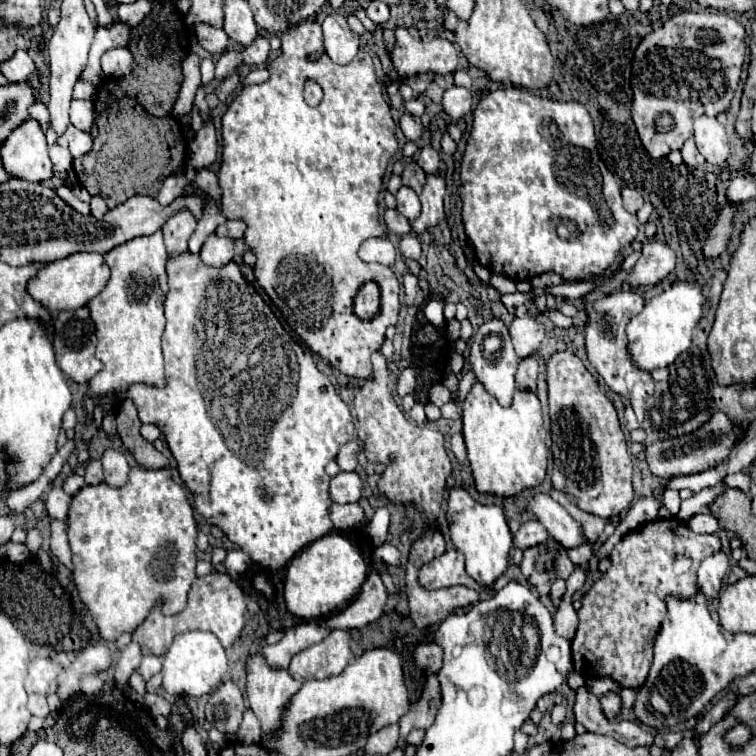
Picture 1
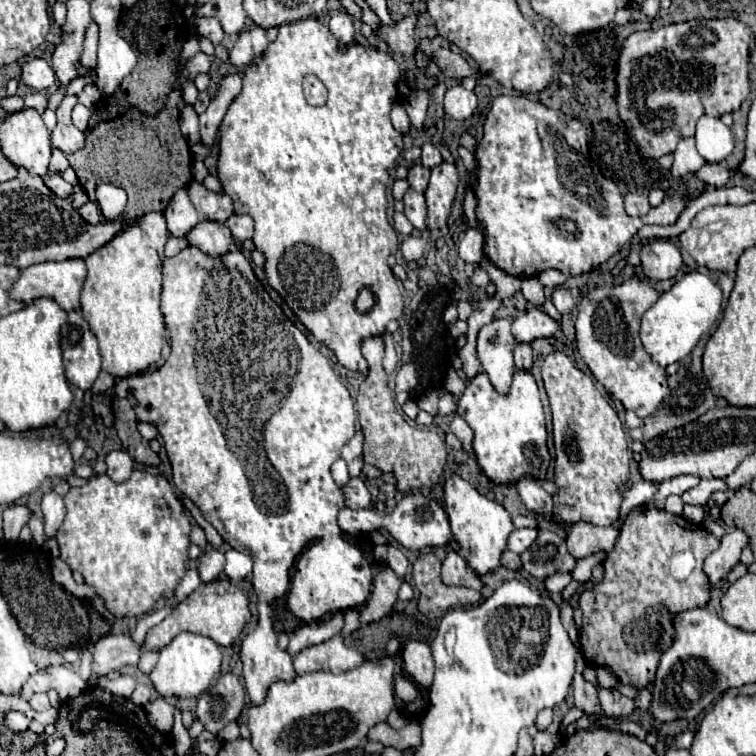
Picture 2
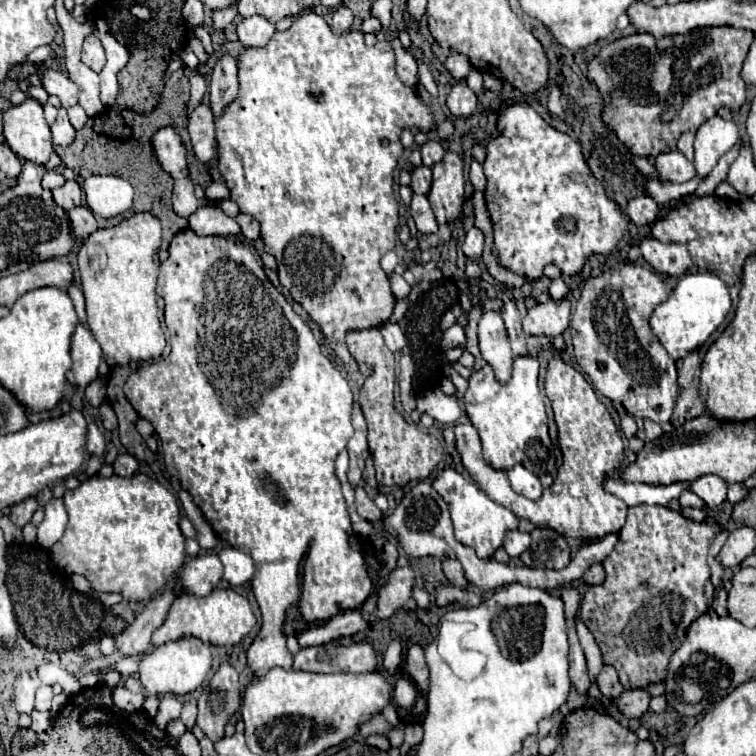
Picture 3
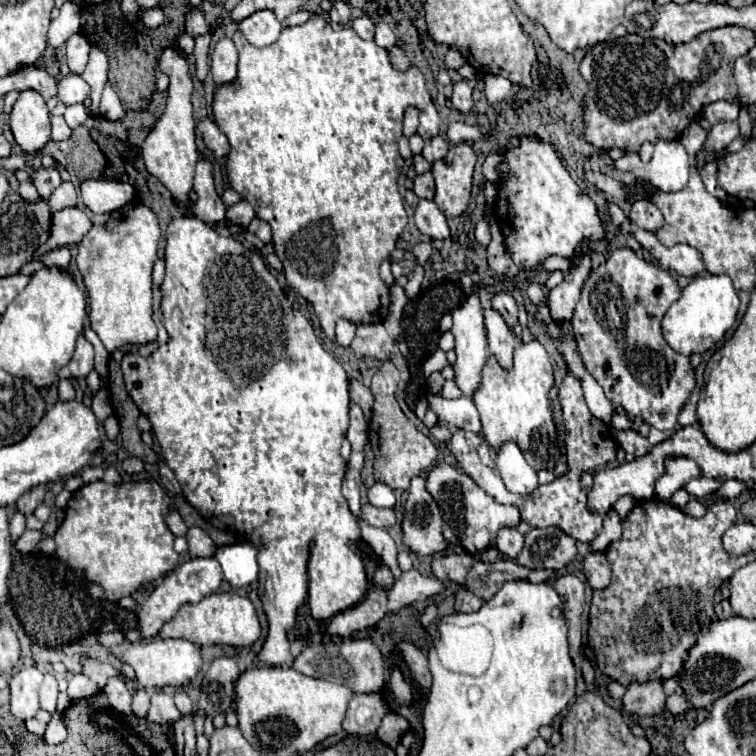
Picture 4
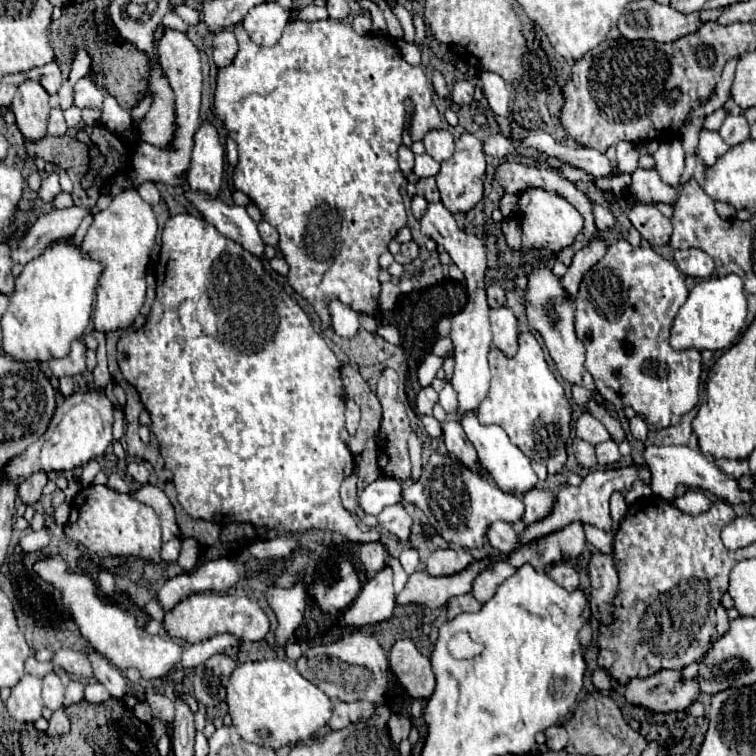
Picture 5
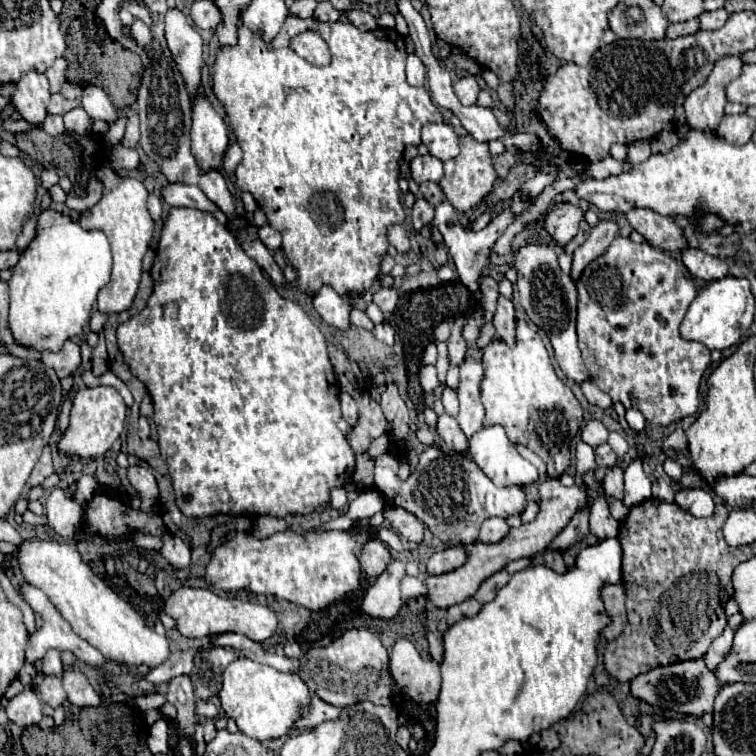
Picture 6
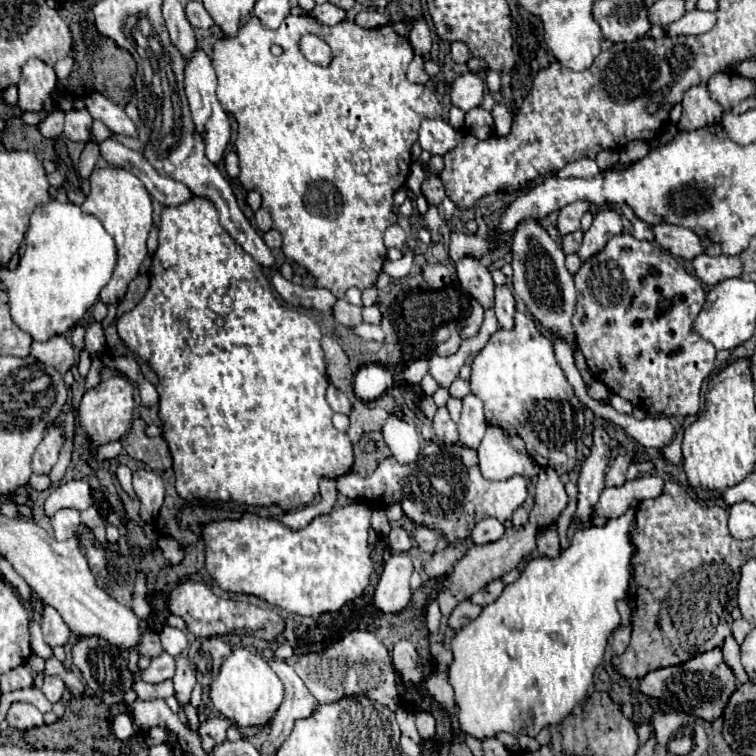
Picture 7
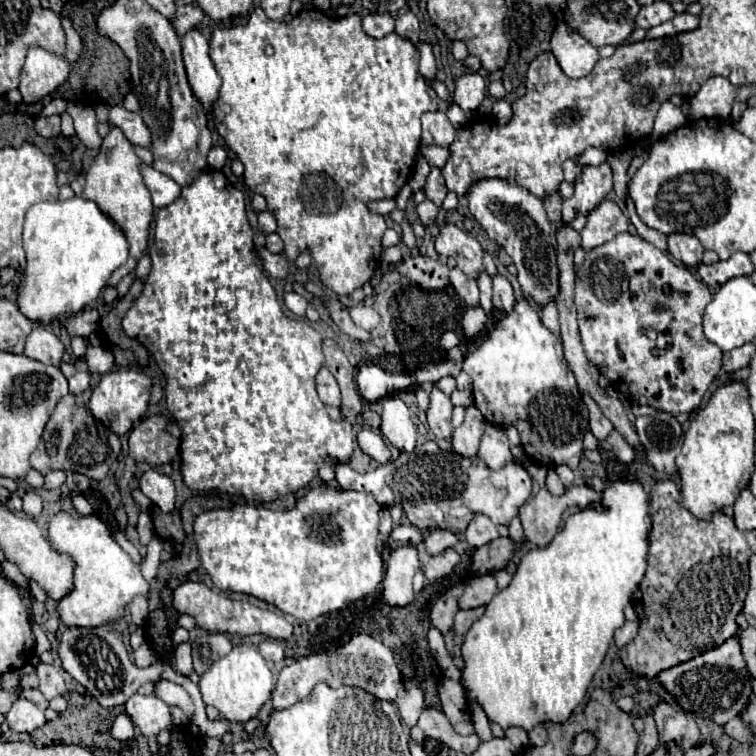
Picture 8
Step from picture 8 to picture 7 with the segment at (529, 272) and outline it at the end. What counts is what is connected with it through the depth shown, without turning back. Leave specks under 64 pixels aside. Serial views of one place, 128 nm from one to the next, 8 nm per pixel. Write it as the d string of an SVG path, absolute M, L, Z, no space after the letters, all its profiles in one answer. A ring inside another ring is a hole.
M530 218L518 222L512 232L512 268L514 268L514 292L526 302L526 308L550 330L556 330L566 342L572 342L574 330L570 324L574 304L576 304L576 288L570 272L564 266L564 252L550 238L544 226Z

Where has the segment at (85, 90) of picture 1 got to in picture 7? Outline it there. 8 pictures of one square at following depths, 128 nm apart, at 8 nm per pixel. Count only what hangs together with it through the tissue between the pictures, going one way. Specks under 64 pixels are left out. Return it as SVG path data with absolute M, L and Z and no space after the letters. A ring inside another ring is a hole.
M54 110L38 124L38 130L44 138L56 138L62 134L62 126L64 126L64 112Z

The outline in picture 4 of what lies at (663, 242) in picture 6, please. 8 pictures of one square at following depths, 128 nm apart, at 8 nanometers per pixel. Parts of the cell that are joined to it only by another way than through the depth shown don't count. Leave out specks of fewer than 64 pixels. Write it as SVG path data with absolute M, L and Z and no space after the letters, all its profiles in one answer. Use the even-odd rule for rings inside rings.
M640 200L640 202L634 202L634 204L632 204L630 220L632 220L638 228L648 230L648 232L654 232L654 234L664 226L664 216L662 216L662 212L660 212L652 202L646 202L646 200Z

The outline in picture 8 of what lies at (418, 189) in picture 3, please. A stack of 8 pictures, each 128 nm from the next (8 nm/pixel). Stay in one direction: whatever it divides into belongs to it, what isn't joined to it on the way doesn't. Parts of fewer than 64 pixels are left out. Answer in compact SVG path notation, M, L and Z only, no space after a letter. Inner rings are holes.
M432 168L432 170L430 170L430 174L428 174L428 178L426 178L426 184L424 184L424 192L426 192L426 196L428 196L436 206L442 206L448 188L446 188L444 178L442 178L442 174L440 174L438 168Z

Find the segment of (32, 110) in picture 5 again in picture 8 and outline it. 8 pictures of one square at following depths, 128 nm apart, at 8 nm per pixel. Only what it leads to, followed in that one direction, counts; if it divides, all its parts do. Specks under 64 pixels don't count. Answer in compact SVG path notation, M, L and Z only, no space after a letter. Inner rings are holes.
M30 48L22 74L20 86L22 98L26 104L38 102L44 96L52 94L58 86L62 86L70 74L70 62L64 56L48 52L44 48Z

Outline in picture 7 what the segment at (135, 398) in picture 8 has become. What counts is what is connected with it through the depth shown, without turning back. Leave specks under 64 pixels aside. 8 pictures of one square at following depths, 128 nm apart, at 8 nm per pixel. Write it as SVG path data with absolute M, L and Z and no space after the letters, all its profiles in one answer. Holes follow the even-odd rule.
M116 374L106 380L102 380L96 388L88 390L82 400L80 400L80 410L78 410L78 422L84 434L92 438L94 444L106 444L112 440L120 440L130 424L132 424L132 412L136 408L134 400L134 386L128 378Z

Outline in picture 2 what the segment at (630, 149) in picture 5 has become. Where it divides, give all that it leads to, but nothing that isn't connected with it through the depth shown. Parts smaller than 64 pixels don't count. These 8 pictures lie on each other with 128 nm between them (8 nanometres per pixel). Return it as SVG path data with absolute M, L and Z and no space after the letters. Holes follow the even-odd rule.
M704 164L698 172L696 178L702 180L708 186L724 186L730 178L730 170L724 168L724 164Z

